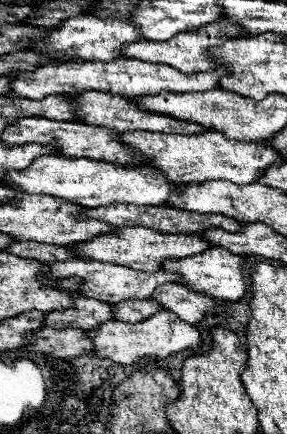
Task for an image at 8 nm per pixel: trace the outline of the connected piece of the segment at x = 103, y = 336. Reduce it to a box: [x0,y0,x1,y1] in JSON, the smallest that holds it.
[90,309,202,365]

